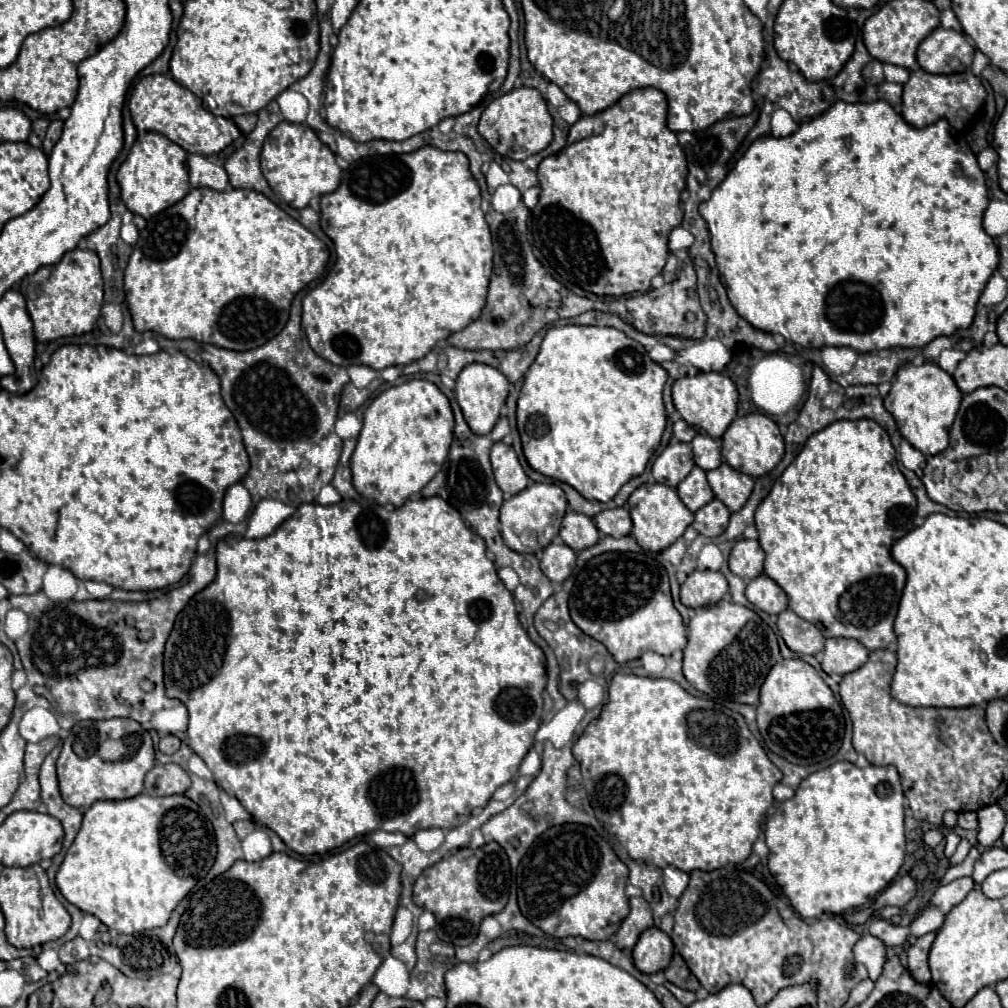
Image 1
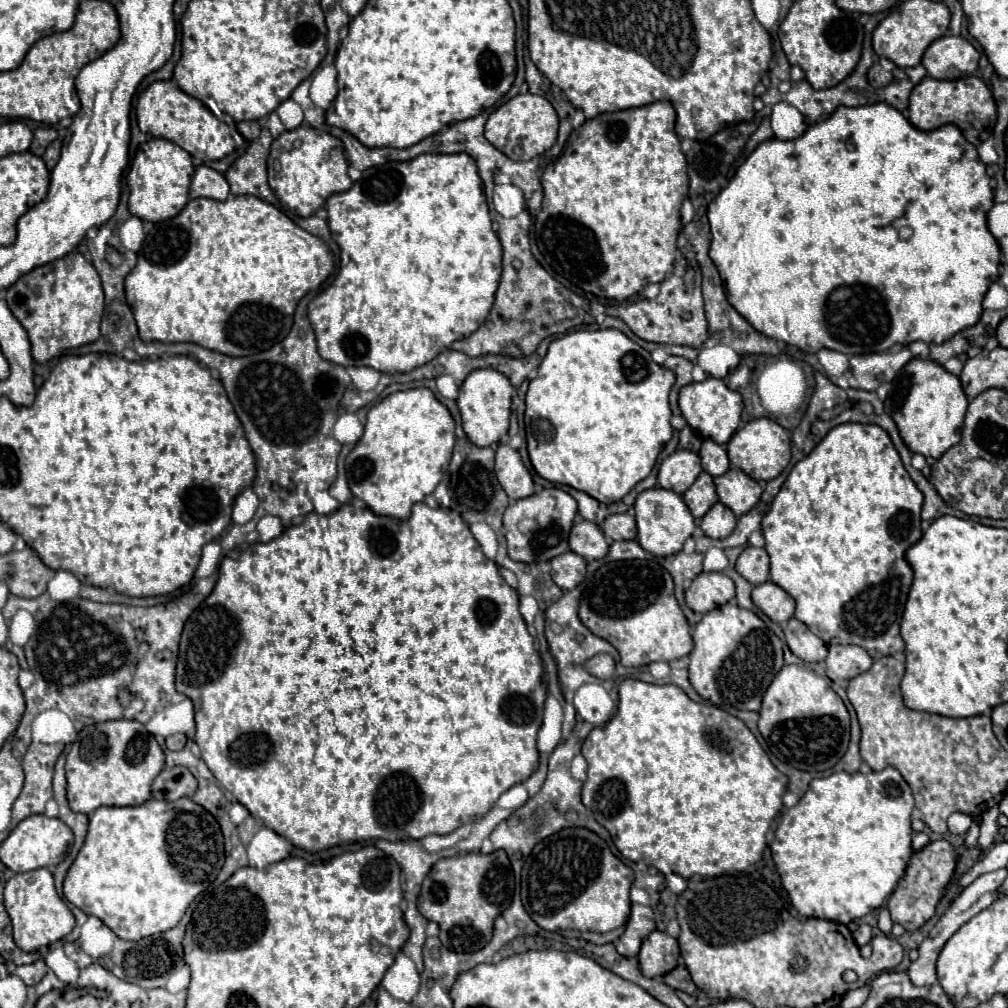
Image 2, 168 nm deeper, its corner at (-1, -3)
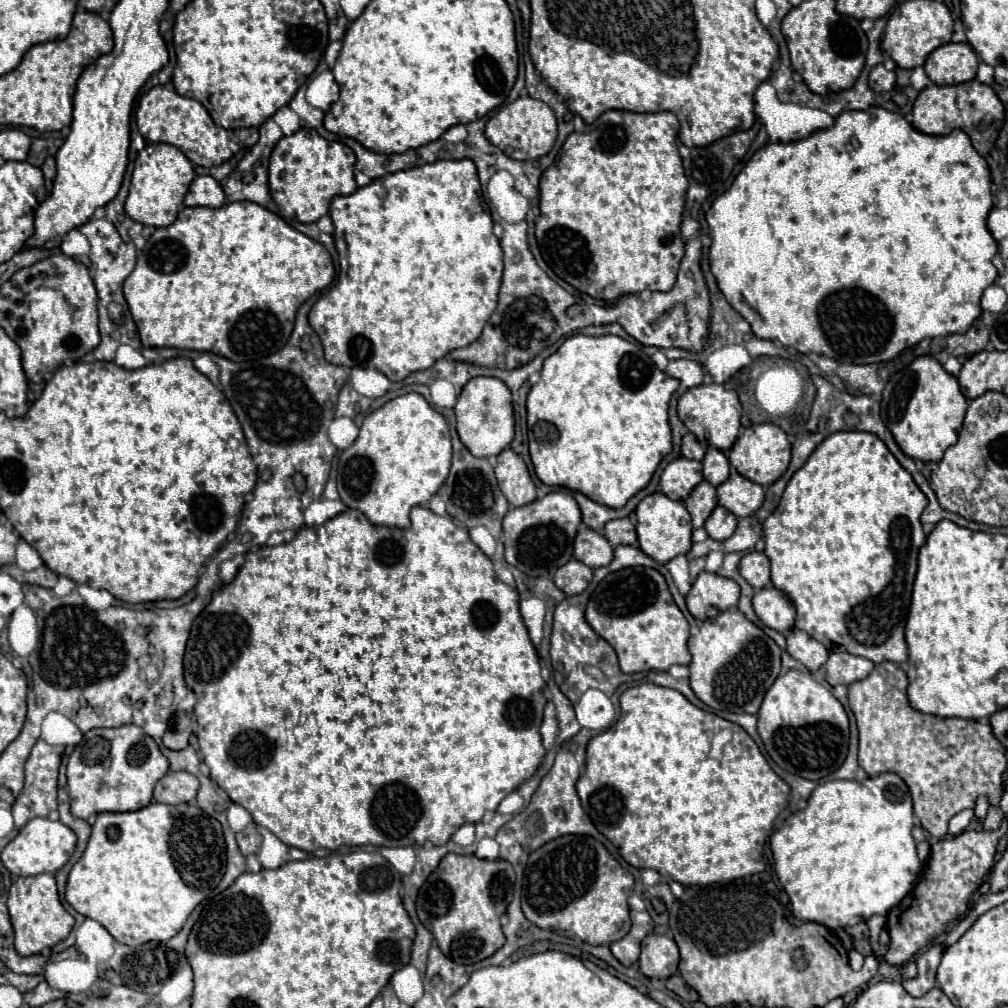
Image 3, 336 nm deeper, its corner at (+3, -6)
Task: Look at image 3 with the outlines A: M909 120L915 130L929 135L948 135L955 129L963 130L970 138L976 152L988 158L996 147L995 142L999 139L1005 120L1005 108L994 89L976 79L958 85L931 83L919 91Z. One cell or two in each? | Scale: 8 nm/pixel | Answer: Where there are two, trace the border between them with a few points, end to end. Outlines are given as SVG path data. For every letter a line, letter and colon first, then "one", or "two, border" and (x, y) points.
A: one

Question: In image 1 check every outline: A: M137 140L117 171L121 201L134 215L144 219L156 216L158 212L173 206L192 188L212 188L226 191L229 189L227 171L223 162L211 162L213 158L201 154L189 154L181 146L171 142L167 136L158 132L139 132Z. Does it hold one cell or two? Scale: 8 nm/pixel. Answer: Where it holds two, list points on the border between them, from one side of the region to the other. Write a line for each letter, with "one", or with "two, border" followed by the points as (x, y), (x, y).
A: two, border (189, 154), (186, 165), (189, 182), (192, 187)

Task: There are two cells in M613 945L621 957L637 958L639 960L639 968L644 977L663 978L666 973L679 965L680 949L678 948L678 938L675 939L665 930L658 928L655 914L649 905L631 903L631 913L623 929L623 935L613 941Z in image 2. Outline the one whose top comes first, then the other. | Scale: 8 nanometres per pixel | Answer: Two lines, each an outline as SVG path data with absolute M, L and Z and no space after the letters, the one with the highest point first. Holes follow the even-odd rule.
M631 903L631 913L623 929L623 935L613 941L616 952L621 957L637 958L643 939L658 928L655 914L651 907Z
M656 928L643 939L637 955L639 968L644 977L663 978L679 965L680 949L678 938L671 937L665 930Z

